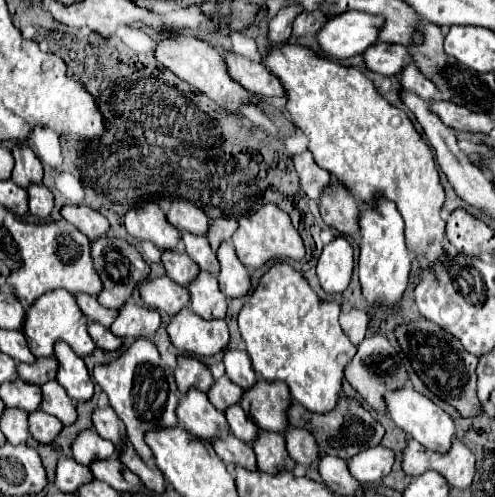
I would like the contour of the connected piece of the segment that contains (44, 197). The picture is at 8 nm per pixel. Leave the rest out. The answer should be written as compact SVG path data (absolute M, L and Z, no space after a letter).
M30 184L28 186L28 210L46 220L54 208L54 196L44 184Z

